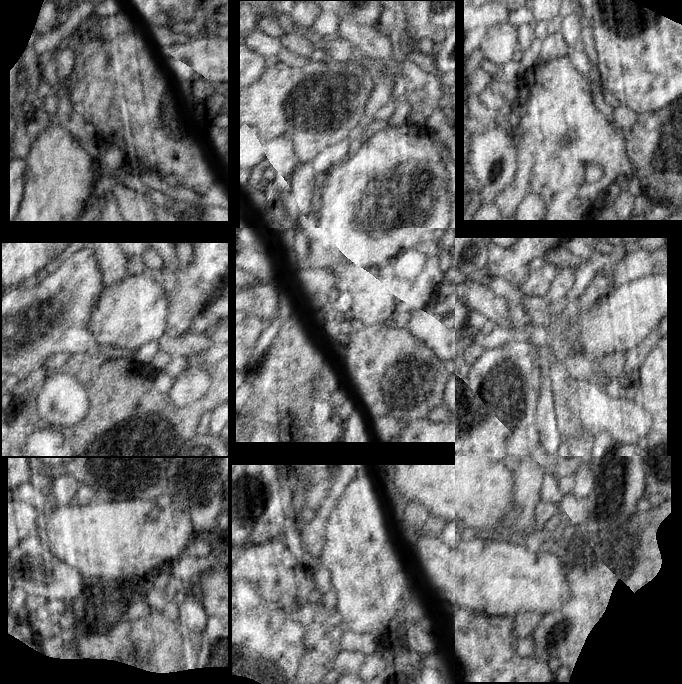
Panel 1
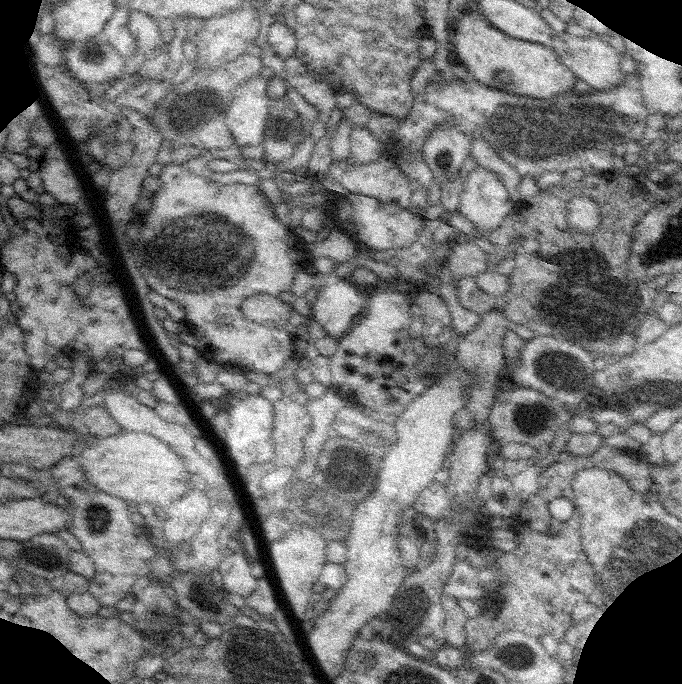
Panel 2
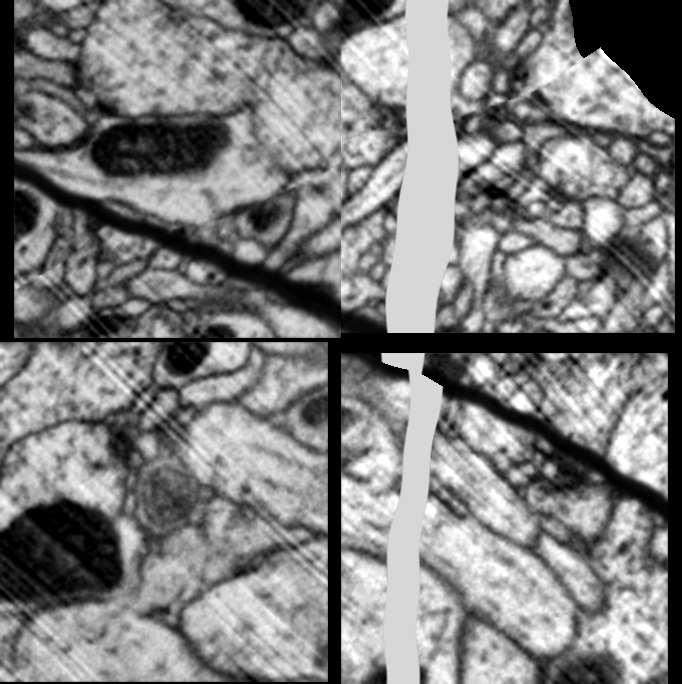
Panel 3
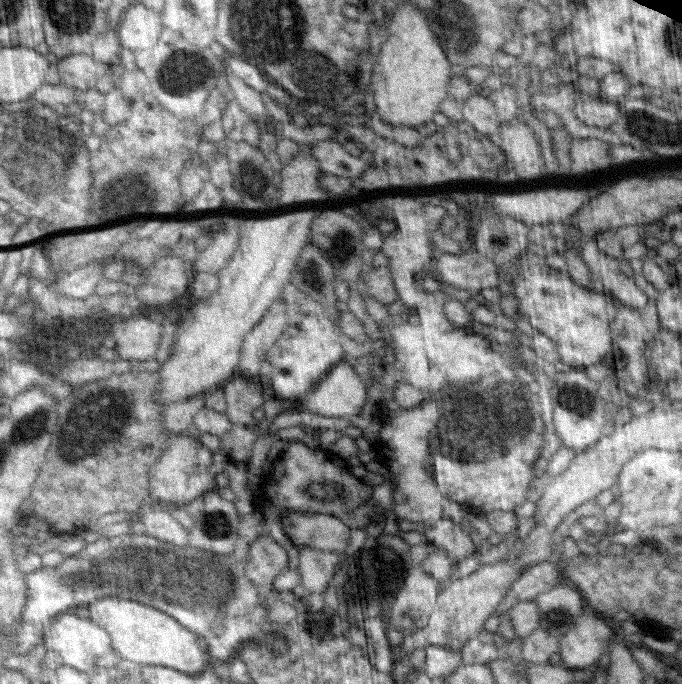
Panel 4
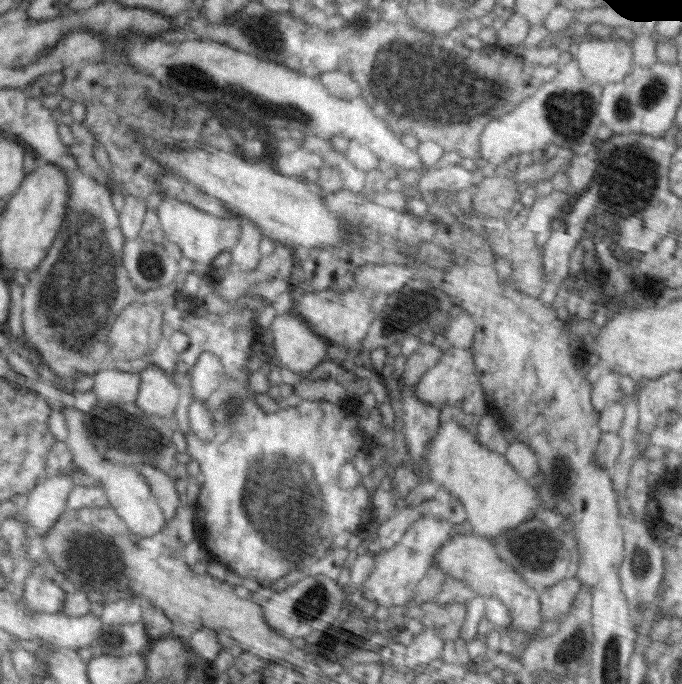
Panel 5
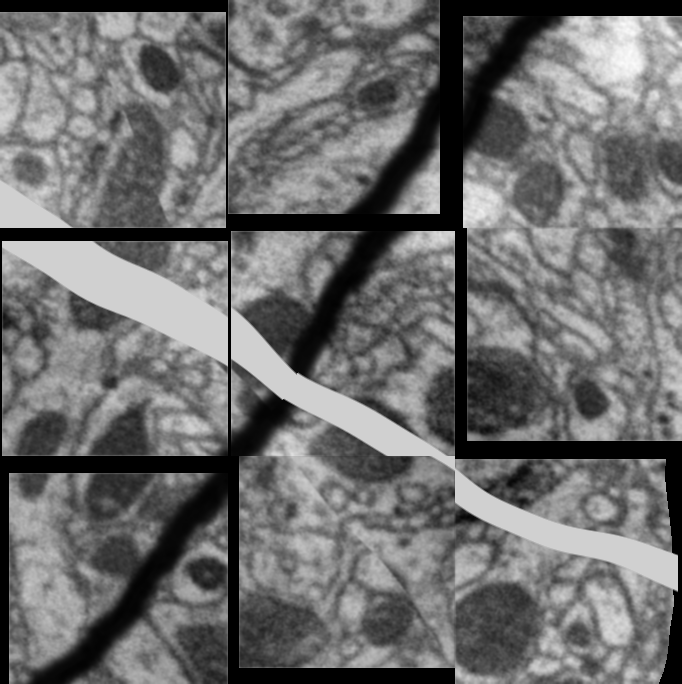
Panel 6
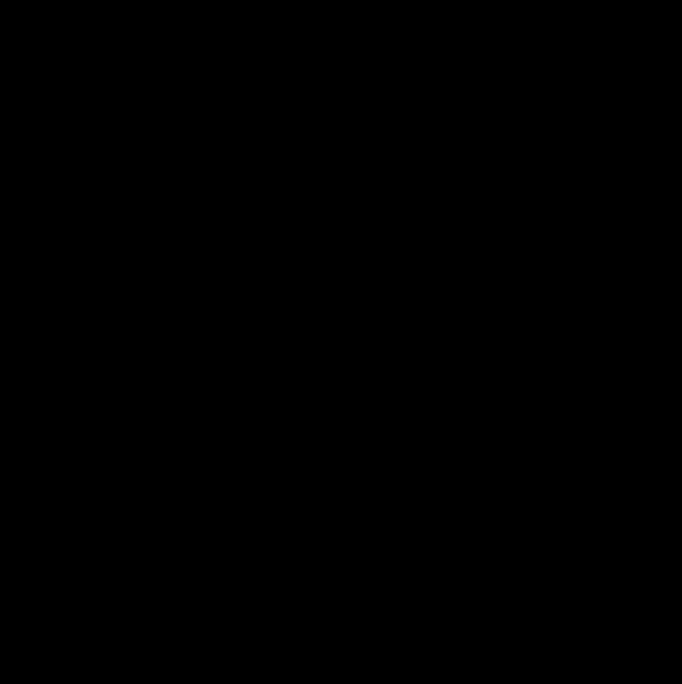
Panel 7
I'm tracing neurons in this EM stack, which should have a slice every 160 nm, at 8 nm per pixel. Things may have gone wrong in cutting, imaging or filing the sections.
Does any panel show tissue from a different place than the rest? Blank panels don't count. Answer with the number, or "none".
3

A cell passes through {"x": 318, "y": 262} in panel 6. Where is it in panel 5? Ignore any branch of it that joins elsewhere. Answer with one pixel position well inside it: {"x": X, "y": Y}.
{"x": 388, "y": 279}

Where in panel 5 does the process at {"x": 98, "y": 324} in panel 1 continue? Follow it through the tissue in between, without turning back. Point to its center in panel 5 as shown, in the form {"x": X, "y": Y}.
{"x": 200, "y": 237}

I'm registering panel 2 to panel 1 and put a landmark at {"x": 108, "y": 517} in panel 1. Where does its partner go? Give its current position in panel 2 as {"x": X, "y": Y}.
{"x": 658, "y": 356}

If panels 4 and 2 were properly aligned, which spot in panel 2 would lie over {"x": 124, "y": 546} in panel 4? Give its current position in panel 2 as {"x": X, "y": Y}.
{"x": 542, "y": 148}

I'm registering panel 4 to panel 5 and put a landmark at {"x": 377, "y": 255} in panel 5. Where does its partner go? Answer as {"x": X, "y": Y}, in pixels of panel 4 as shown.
{"x": 258, "y": 296}

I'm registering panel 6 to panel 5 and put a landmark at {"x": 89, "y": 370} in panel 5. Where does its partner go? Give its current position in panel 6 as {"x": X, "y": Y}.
{"x": 326, "y": 620}

